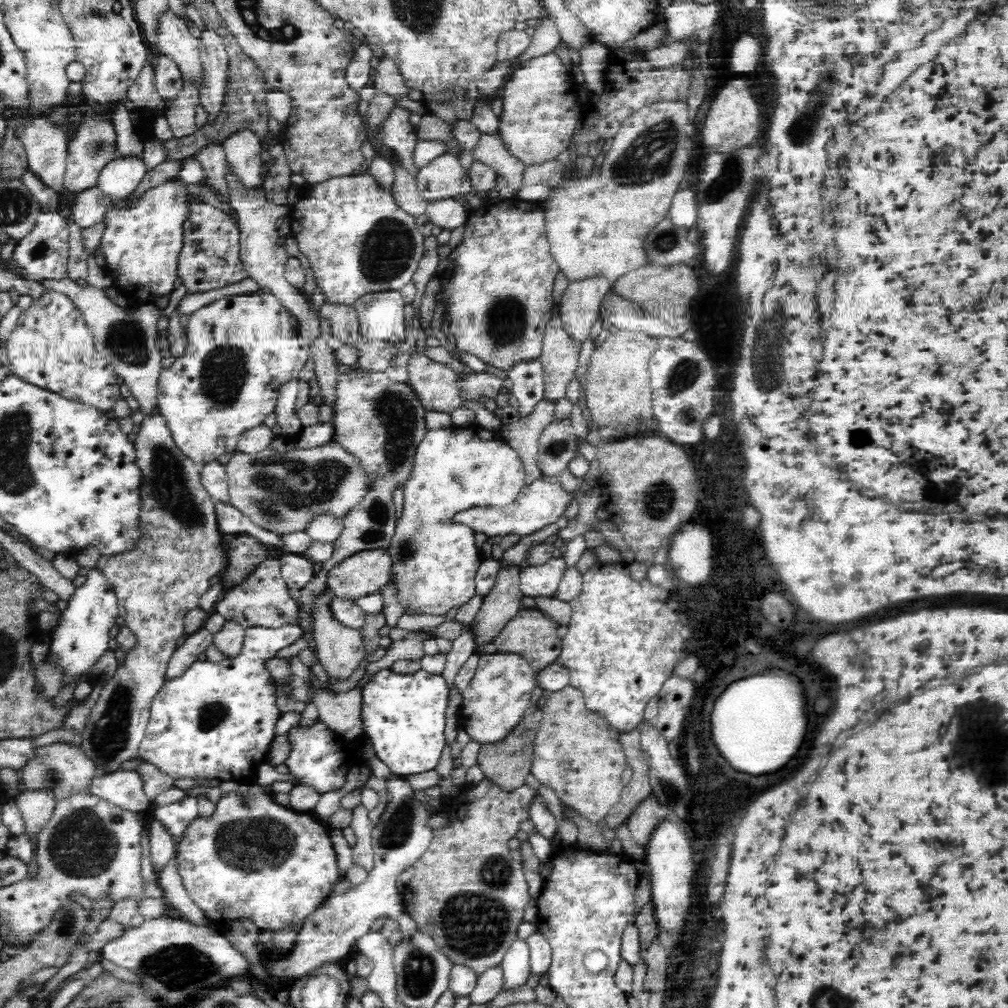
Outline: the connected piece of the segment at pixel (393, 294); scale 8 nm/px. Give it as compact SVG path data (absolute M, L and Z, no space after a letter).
M401 289L372 292L354 301L359 332L365 338L401 344L405 341L404 306Z

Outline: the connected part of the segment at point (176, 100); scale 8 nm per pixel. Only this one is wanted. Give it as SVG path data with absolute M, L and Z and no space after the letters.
M184 83L183 89L172 100L165 102L164 113L172 136L190 136L196 131L194 124L198 102L199 94L192 83Z

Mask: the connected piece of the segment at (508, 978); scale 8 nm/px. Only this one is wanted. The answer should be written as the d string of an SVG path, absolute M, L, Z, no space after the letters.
M516 938L506 950L500 966L503 971L504 987L516 988L526 983L531 972L526 941Z

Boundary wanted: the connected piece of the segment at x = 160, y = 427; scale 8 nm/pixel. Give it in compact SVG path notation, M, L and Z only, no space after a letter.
M158 407L154 408L152 415L145 417L138 438L133 443L138 456L136 464L142 474L139 490L141 513L137 524L141 537L131 551L108 557L101 572L115 590L118 614L124 618L125 626L136 635L137 645L127 652L124 664L118 667L118 672L102 690L92 710L92 718L81 733L82 751L95 762L98 774L116 772L120 770L121 764L138 757L140 744L145 738L151 718L152 702L166 682L168 660L177 648L176 640L185 634L184 616L188 610L199 606L200 596L210 588L210 578L222 572L222 568L227 564L227 554L224 553L224 548L220 548L222 536L219 526L216 525L215 502L201 483L199 467L176 448L170 429L158 412Z

